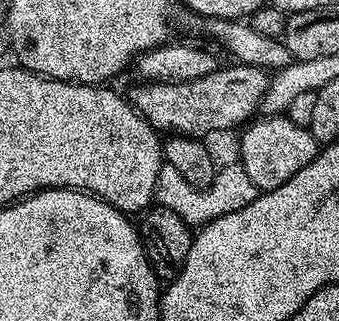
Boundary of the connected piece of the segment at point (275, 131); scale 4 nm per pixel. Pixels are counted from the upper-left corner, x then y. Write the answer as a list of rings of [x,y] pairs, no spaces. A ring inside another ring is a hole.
[[[265,115],[260,119],[262,121],[254,120],[244,130],[246,133],[241,137],[239,163],[247,171],[247,175],[251,175],[251,183],[255,183],[257,190],[268,191],[283,187],[287,179],[311,164],[318,155],[319,146],[308,129],[291,123],[287,115]]]

